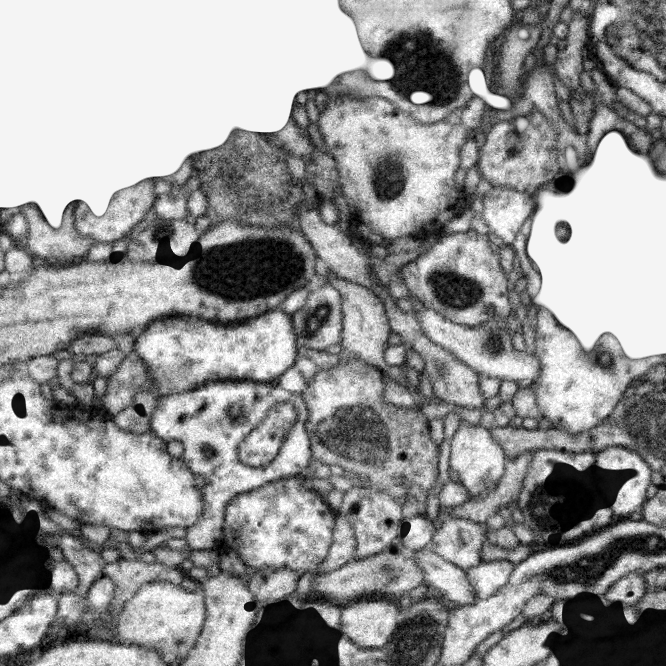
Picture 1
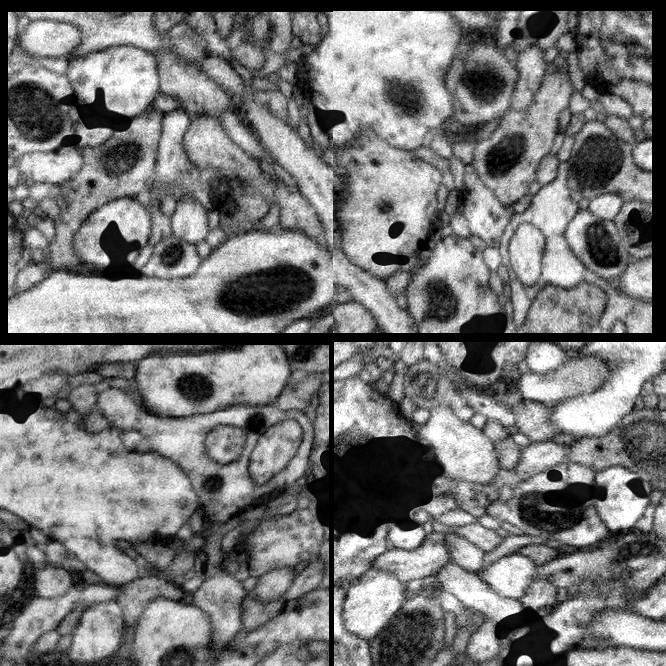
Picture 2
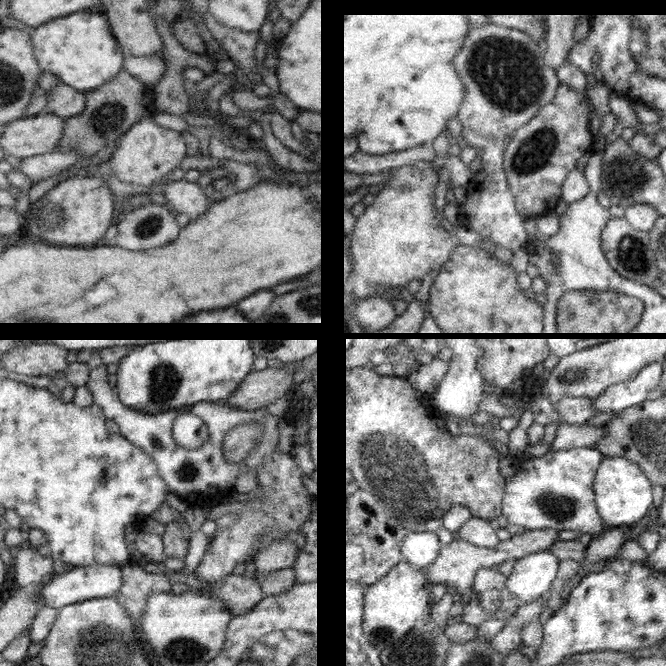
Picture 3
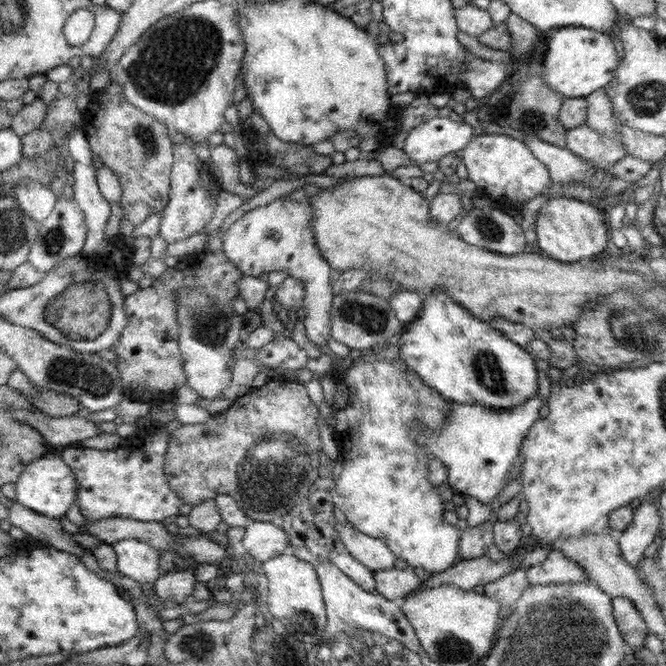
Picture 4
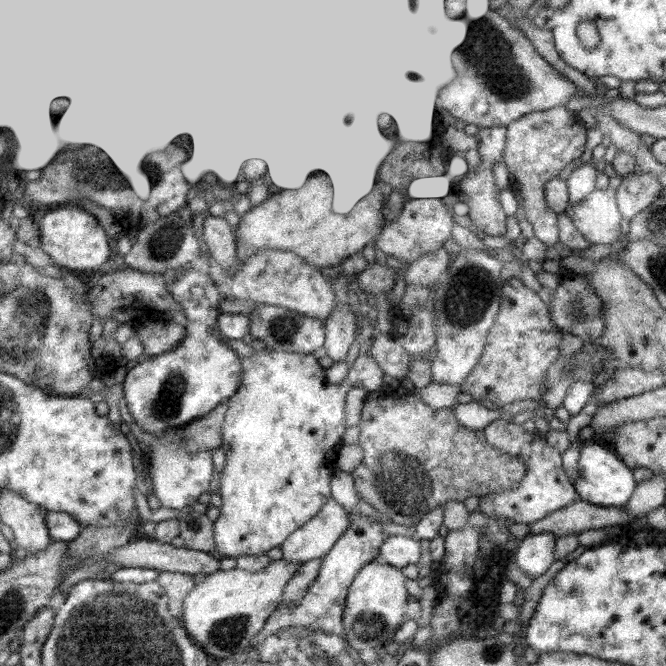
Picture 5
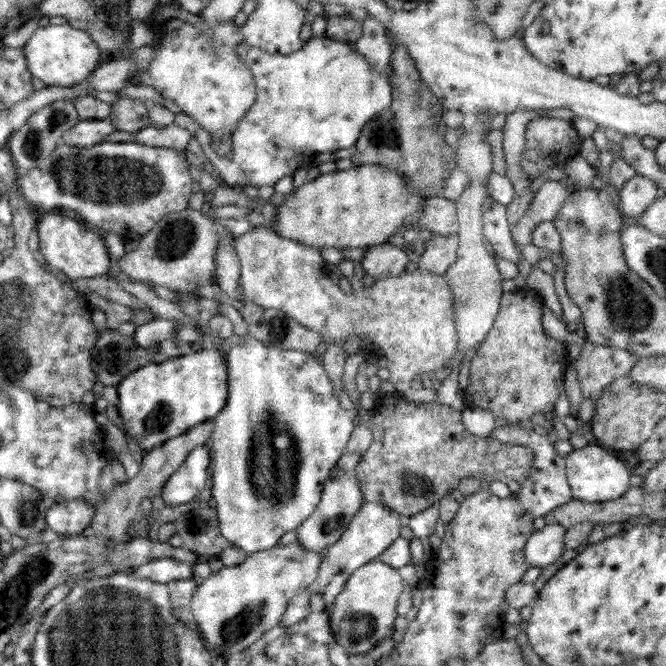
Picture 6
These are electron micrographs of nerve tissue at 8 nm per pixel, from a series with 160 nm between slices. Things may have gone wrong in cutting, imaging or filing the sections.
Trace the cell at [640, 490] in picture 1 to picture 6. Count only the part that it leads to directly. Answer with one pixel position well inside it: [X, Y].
[595, 478]

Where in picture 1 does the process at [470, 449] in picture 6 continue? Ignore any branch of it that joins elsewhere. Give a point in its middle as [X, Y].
[349, 424]

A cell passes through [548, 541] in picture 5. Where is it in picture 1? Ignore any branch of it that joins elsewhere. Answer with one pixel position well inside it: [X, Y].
[488, 579]

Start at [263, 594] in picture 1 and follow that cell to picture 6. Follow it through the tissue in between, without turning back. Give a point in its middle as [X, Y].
[323, 528]

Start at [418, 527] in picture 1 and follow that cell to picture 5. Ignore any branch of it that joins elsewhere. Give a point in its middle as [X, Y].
[401, 552]

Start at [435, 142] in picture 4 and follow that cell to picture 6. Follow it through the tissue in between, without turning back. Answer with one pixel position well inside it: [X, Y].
[317, 101]

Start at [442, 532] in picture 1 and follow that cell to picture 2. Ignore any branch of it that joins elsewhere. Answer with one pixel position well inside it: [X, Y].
[465, 553]

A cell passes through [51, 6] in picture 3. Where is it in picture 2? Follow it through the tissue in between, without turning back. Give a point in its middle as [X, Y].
[43, 39]

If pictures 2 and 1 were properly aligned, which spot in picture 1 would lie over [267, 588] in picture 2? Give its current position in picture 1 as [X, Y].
[273, 577]

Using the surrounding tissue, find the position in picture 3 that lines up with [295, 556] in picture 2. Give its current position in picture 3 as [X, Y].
[283, 553]

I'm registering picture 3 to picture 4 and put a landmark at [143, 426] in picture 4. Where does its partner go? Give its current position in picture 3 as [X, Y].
[523, 430]

